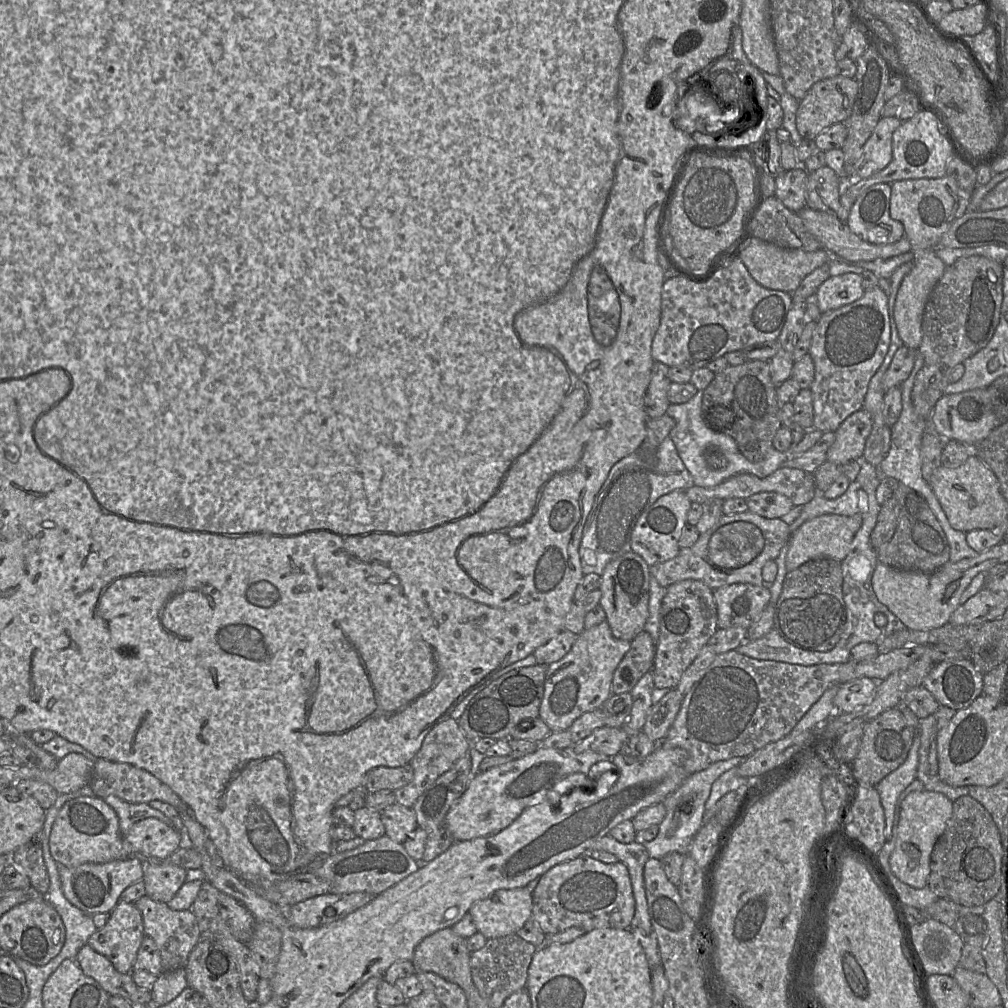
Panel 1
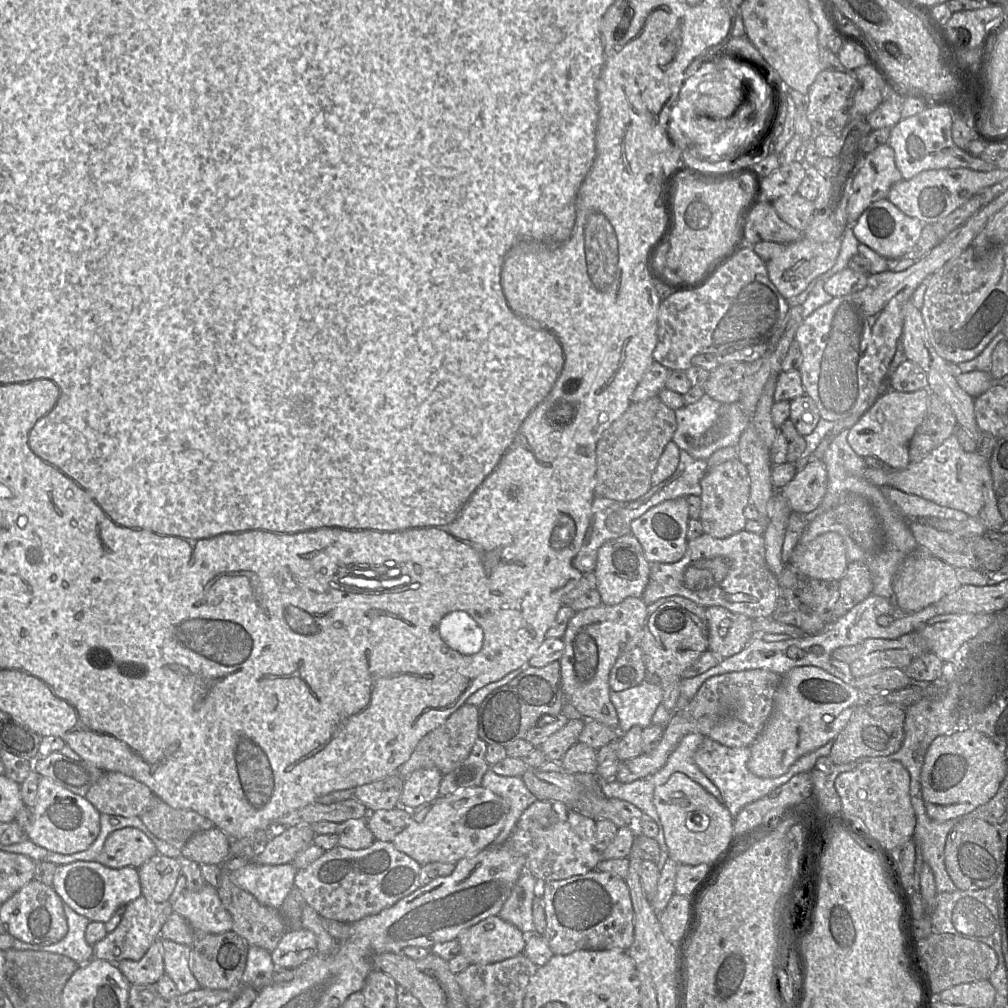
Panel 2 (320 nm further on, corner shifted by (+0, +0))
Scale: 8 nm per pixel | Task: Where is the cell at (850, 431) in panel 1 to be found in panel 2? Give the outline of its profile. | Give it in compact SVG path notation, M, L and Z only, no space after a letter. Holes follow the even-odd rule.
M812 459L780 491L792 513L806 516L818 509L827 492L828 475L822 459Z

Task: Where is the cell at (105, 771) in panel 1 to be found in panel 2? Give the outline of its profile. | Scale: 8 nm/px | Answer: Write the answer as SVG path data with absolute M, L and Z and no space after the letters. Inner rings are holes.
M105 772L85 798L100 812L124 817L139 816L150 806L154 793L144 783L121 772Z

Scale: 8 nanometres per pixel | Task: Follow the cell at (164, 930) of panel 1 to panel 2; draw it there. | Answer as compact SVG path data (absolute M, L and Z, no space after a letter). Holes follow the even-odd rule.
M161 939L164 971L175 983L178 992L185 994L200 988L190 969L191 947Z

